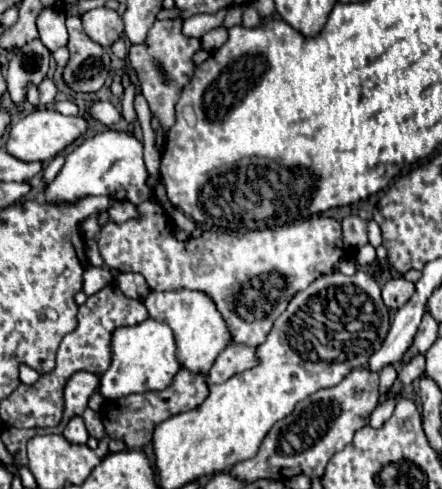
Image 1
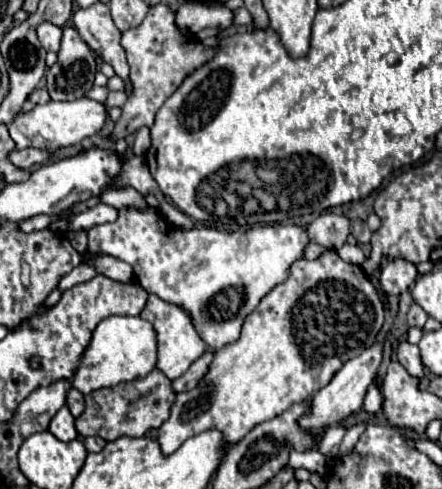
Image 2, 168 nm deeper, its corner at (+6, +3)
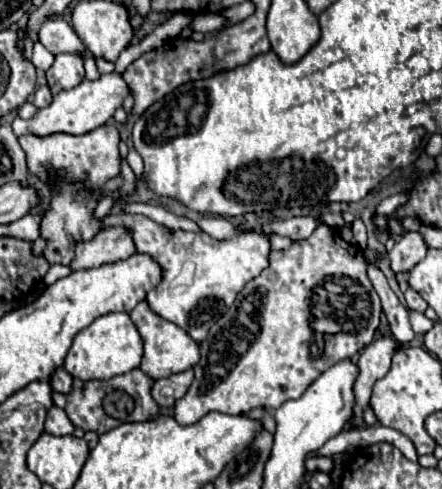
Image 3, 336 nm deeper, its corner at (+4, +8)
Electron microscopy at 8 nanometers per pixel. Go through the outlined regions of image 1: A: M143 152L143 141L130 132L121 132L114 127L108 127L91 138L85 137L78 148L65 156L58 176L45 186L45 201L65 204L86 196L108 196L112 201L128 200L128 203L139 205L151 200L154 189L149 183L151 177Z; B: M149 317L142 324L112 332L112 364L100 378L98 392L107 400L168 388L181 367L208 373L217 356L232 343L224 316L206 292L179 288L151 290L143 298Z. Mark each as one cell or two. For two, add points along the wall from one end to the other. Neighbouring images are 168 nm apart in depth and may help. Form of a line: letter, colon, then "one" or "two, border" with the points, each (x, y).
A: one
B: two, border (149, 317), (165, 323), (172, 330), (177, 359), (181, 366)

